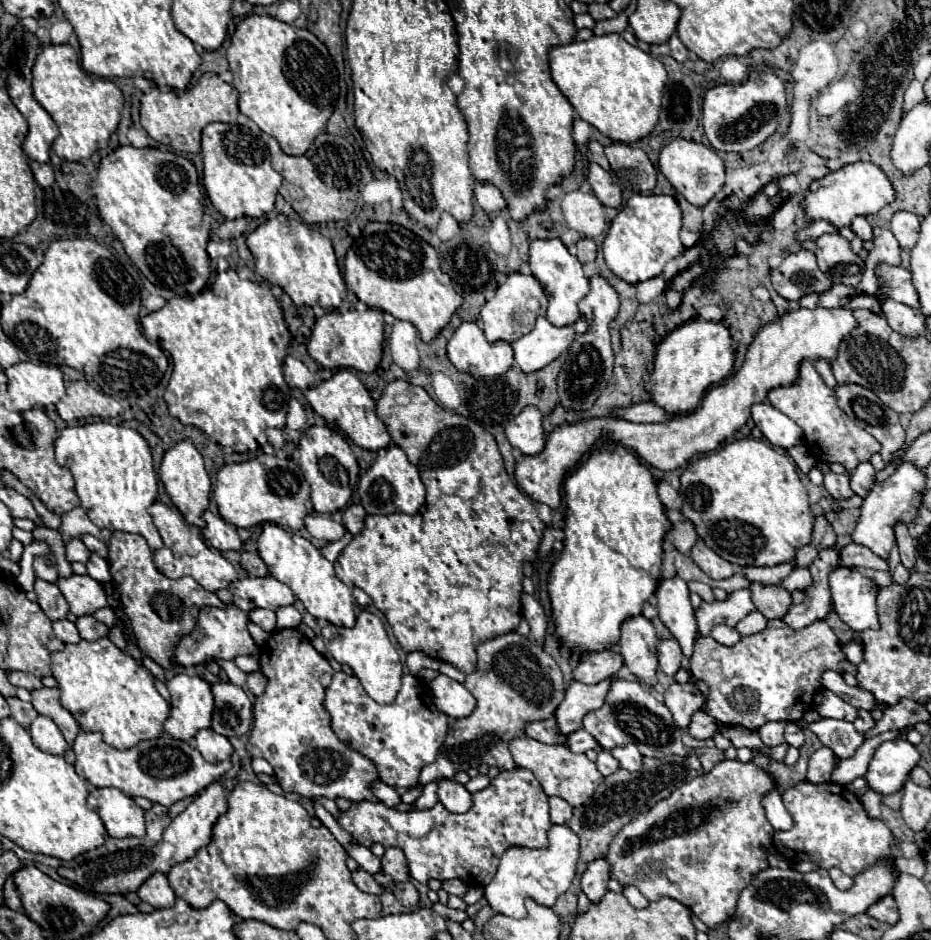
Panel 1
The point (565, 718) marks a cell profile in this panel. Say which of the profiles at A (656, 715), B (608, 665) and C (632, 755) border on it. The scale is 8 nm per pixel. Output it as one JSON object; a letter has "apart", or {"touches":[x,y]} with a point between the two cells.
{"A":{"touches":[600,706]},"B":{"touches":[592,684]},"C":"apart"}

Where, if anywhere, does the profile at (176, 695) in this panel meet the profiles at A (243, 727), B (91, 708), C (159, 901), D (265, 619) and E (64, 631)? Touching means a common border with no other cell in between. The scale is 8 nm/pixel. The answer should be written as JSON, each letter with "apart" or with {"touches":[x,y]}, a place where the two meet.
{"A":{"touches":[213,705]},"B":{"touches":[167,717]},"C":"apart","D":"apart","E":"apart"}

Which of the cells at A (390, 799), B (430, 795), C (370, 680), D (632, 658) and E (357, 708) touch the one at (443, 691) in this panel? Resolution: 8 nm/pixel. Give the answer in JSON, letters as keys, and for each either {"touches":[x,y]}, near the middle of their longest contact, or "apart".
{"A":"apart","B":"apart","C":"apart","D":"apart","E":{"touches":[439,711]}}

